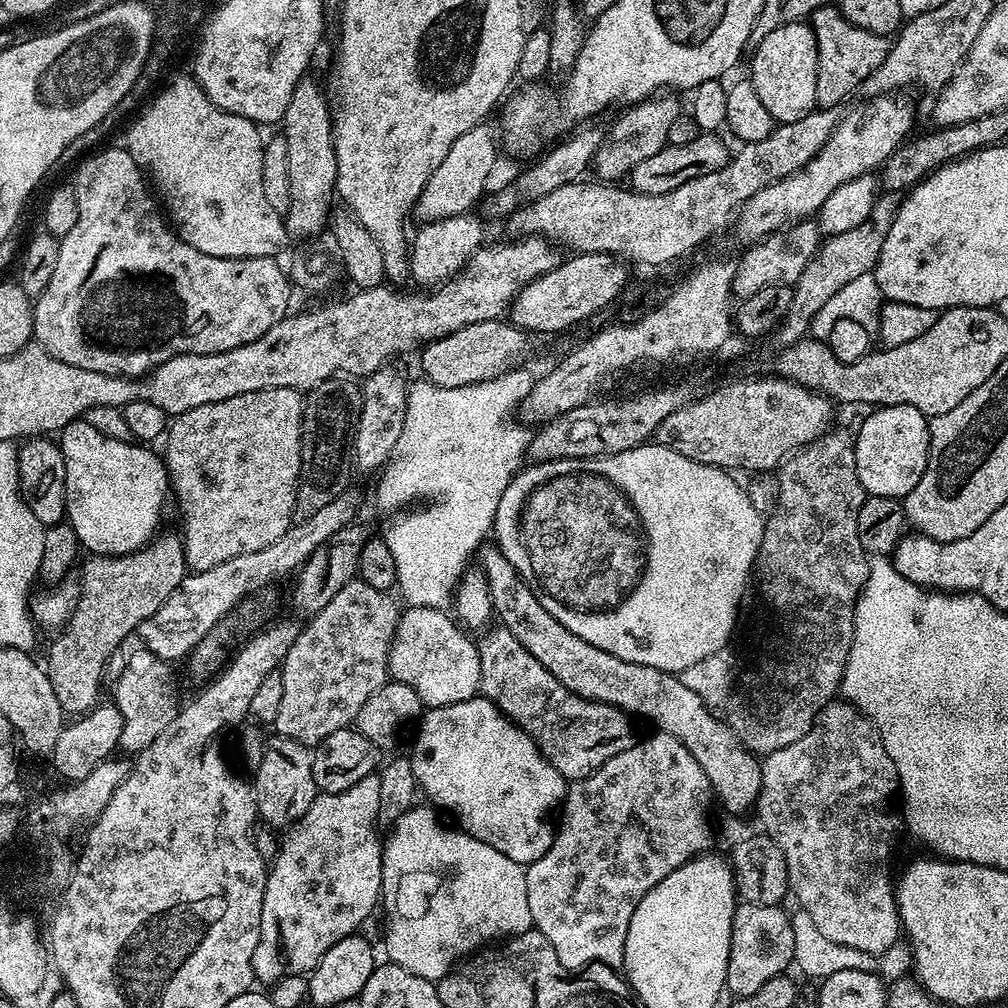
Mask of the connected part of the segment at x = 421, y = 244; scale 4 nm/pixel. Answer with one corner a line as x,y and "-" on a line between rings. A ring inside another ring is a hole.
476,214
451,216
441,220
430,220
419,225
416,237
410,240
410,276
420,286
439,286
451,280
467,265
479,248
485,243
485,221

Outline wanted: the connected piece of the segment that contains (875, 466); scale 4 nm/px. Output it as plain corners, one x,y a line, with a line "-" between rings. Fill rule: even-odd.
885,404
877,407
855,433
858,478
868,496
902,498
918,486
918,478
928,465
928,422
914,406

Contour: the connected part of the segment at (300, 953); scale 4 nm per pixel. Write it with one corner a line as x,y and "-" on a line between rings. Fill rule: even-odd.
373,774
362,778
362,782
350,786
350,790
320,792
314,798
310,810
306,810
306,814
302,814
302,818
291,825
289,832
292,833
280,840
280,849
276,859
271,861
270,867
267,869
268,880
264,884
264,901
262,902
262,930
260,931
258,950
254,950
254,958
252,959
252,975
259,983
261,980
265,986
271,986
287,976
311,973
322,958
322,954
326,954
326,950
330,950
330,946
334,946
334,942
359,933
360,927
364,924
364,919
375,908
377,911
382,900
382,858
384,857
381,837
376,837
378,834
376,819
378,818
379,806
379,780
379,775

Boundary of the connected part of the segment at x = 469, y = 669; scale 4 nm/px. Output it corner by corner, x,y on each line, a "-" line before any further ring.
405,607
400,614
400,621
396,627
396,637
392,640
392,649
388,655
388,671
391,679
397,684
405,684
410,686
410,690
414,690
414,694
418,694
421,705
428,708
441,708
442,706
450,706
454,702
462,702
468,700
471,696
480,692
480,649
475,639
471,640
469,633
445,609
442,608
415,608

